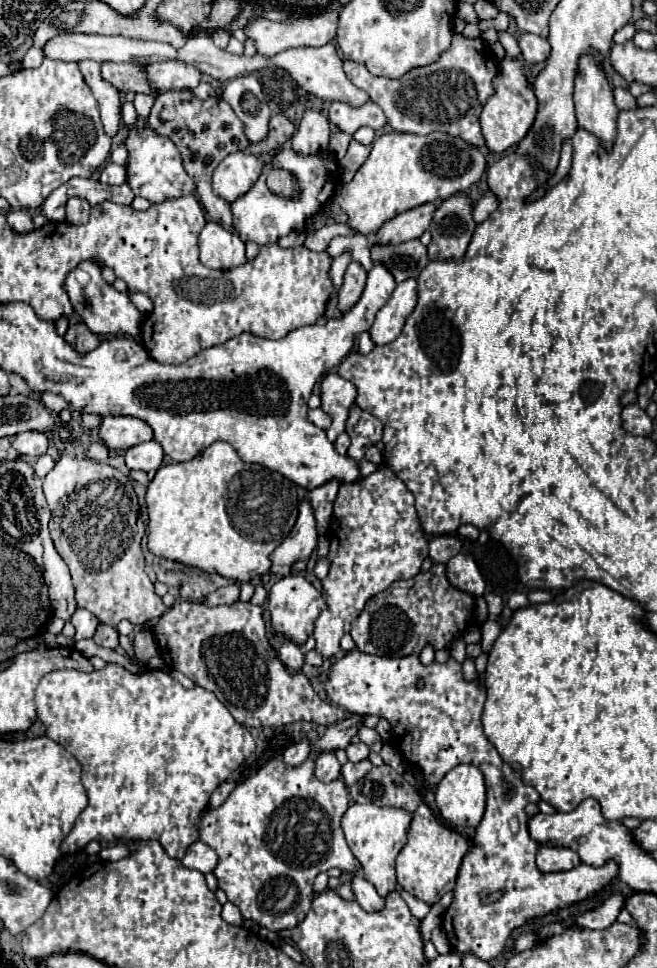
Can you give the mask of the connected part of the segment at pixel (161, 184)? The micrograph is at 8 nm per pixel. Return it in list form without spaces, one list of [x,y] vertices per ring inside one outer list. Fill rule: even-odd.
[[[138,125],[130,129],[130,135],[124,143],[128,147],[128,185],[130,189],[148,199],[150,203],[162,203],[166,199],[174,199],[174,197],[182,197],[194,191],[194,181],[190,179],[190,175],[184,171],[182,167],[182,159],[178,155],[178,149],[174,147],[174,143],[170,143],[170,139],[162,139],[160,135],[154,135],[154,131],[150,131],[150,127],[146,125]]]

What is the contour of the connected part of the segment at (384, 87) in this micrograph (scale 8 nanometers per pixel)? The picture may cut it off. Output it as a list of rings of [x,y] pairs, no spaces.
[[[456,33],[450,51],[446,51],[438,63],[432,63],[430,67],[418,67],[418,71],[412,71],[398,81],[374,77],[366,71],[366,67],[354,61],[344,61],[344,73],[358,89],[366,91],[368,97],[382,107],[386,121],[394,131],[416,135],[444,131],[454,137],[462,137],[470,145],[484,147],[480,133],[480,113],[486,101],[494,95],[492,79],[498,75],[498,63],[482,39],[468,39]]]

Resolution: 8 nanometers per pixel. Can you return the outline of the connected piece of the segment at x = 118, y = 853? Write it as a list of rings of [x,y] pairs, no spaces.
[[[112,845],[112,847],[106,847],[100,851],[100,859],[102,861],[118,861],[118,859],[124,859],[132,855],[132,849],[128,845]]]

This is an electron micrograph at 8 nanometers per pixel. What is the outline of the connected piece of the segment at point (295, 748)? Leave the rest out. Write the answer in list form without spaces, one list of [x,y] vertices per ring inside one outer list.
[[[304,737],[300,743],[290,745],[290,747],[284,751],[284,761],[286,761],[288,765],[292,765],[292,767],[302,765],[304,759],[308,757],[308,753],[310,753],[310,745],[312,745],[312,743],[310,743],[308,737]]]

